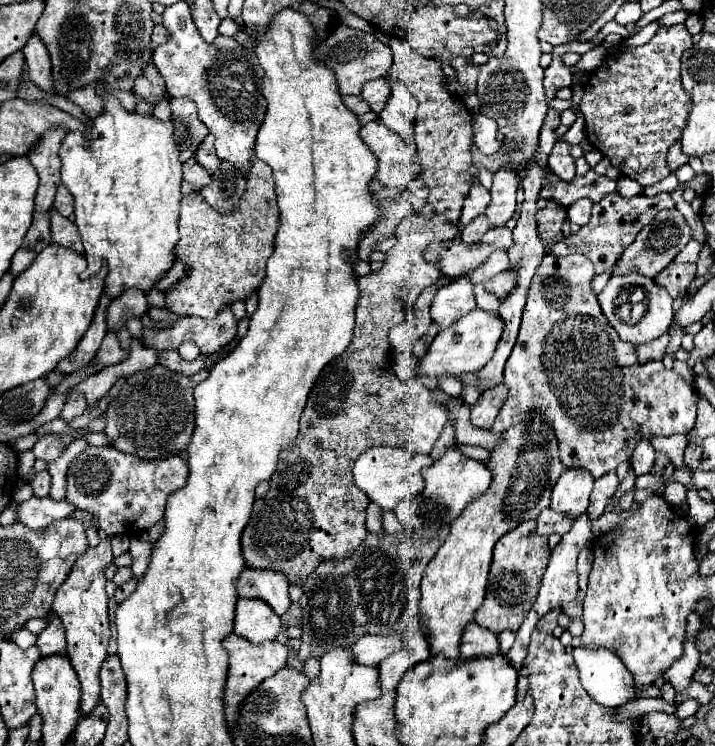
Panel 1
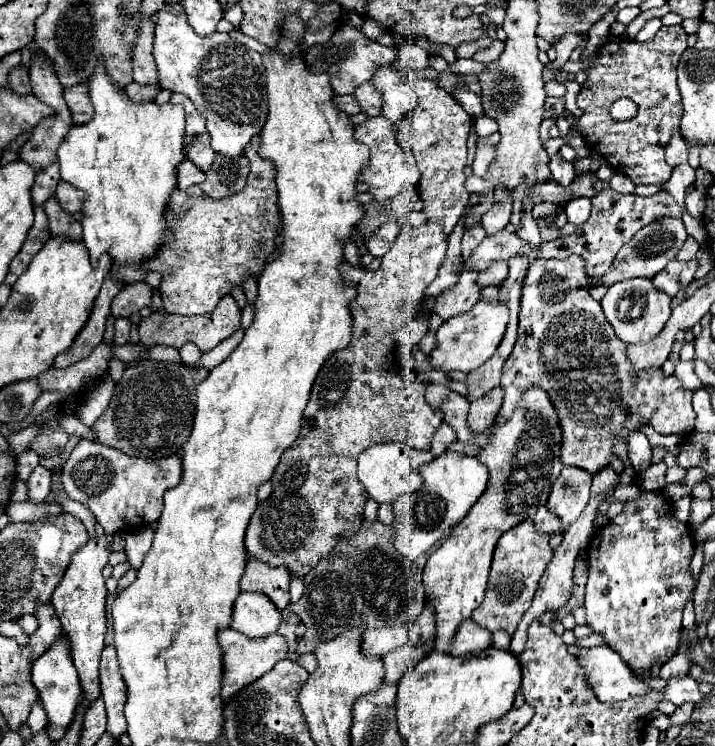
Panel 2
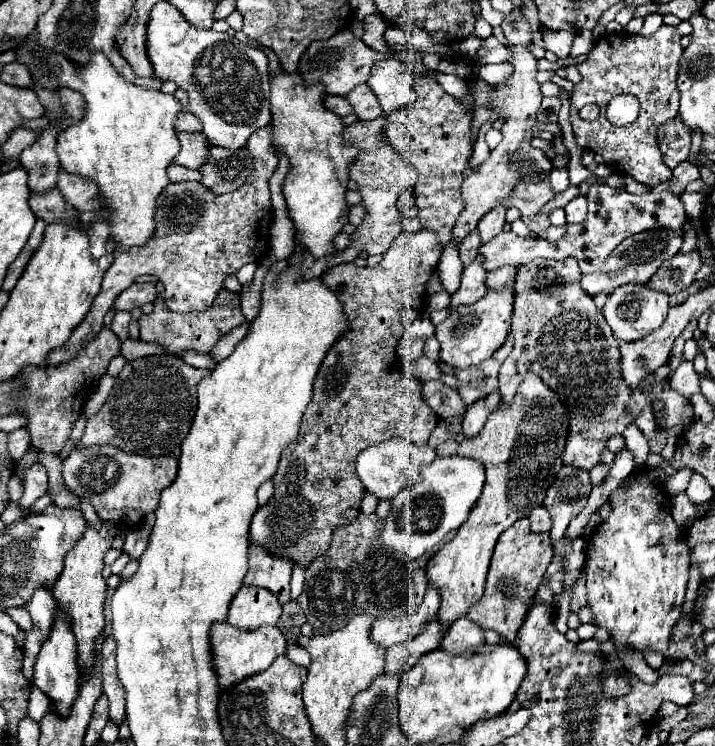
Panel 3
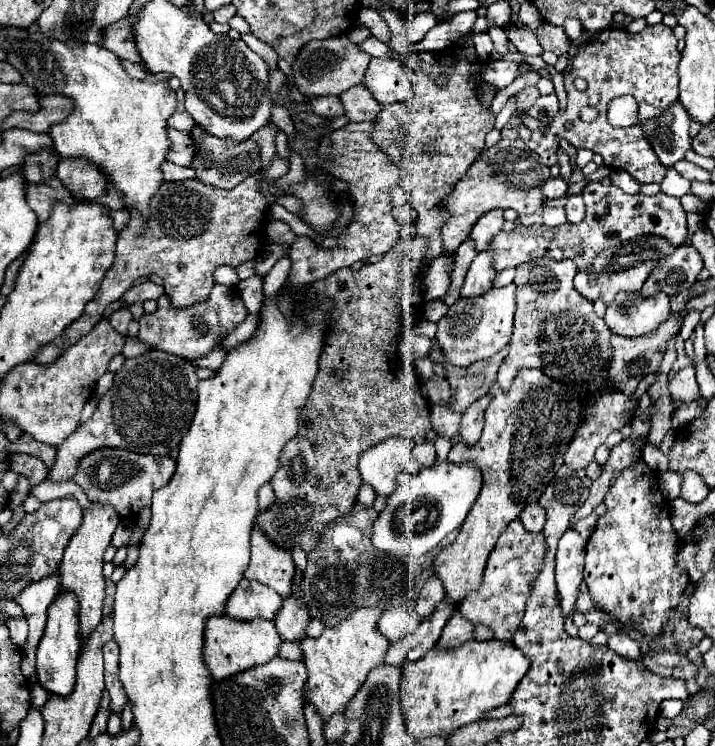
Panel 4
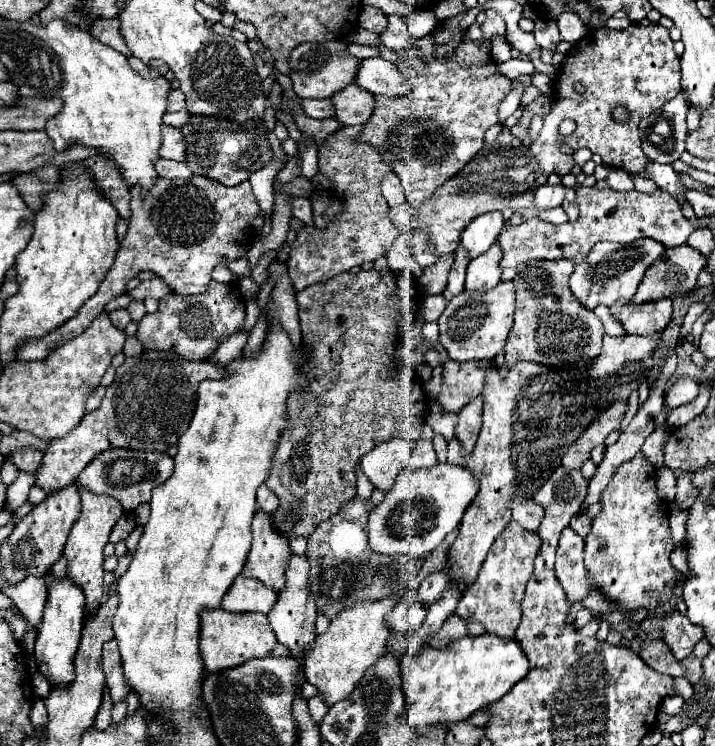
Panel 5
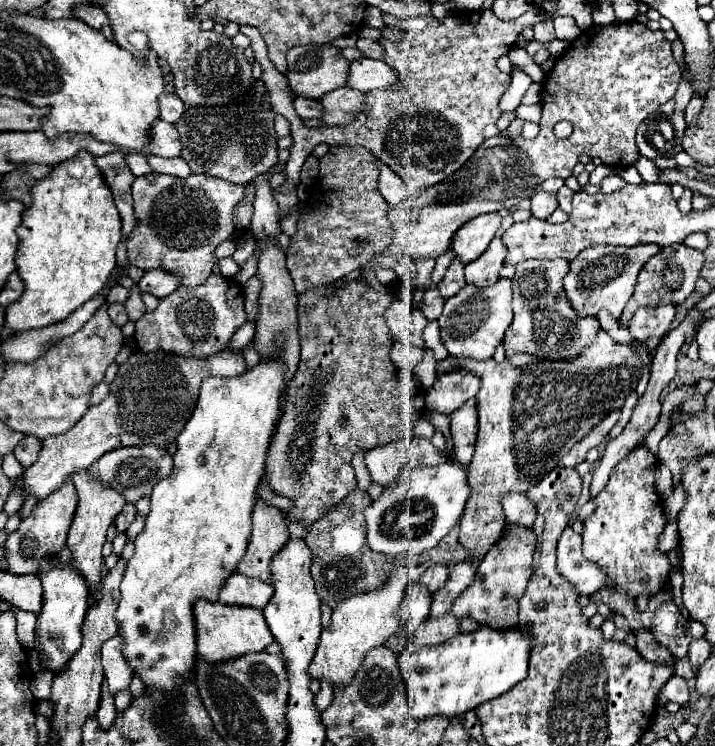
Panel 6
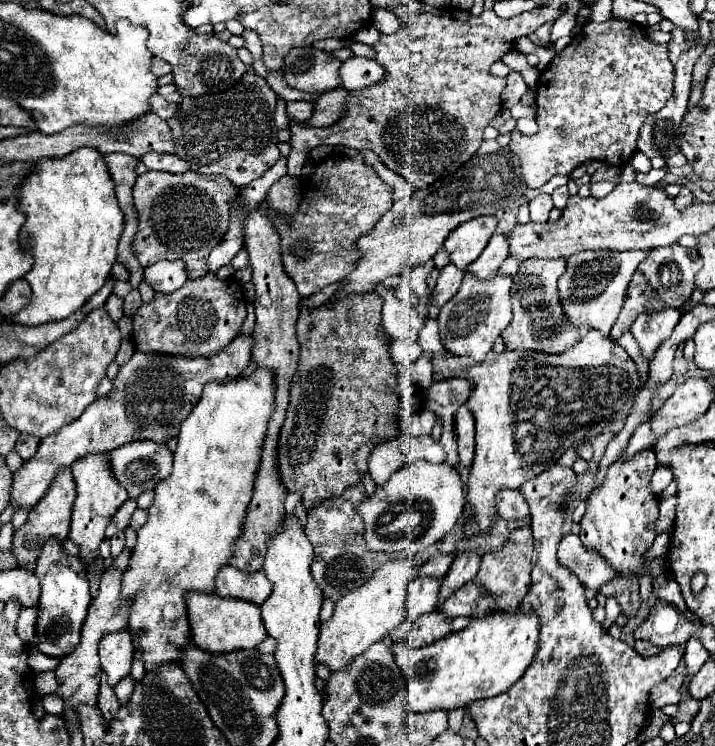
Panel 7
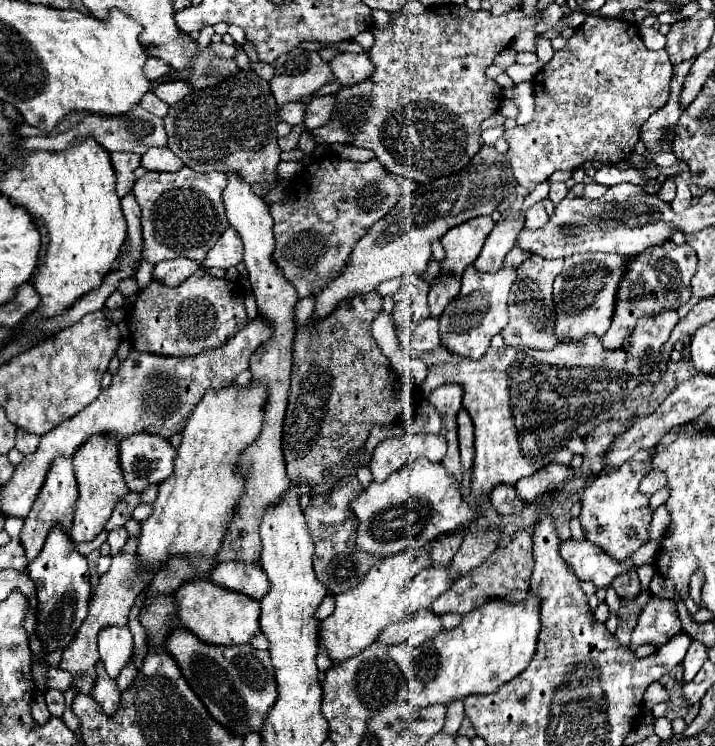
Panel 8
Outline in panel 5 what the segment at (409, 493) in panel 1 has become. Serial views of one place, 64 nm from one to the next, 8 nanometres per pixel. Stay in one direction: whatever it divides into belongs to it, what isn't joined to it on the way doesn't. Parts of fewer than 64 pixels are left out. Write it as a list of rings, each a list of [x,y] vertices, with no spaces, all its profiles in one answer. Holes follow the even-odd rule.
[[[400,438],[378,444],[360,460],[362,470],[370,478],[370,482],[384,492],[396,482],[396,476],[400,474],[400,470],[430,468],[436,462],[438,460],[436,460],[432,442],[426,442],[426,440],[410,442]]]

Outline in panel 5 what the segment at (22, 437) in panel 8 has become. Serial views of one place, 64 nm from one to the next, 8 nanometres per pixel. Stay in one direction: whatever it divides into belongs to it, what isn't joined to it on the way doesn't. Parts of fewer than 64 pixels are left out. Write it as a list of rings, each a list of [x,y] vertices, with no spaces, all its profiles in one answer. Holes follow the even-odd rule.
[[[24,448],[24,450],[16,450],[10,458],[18,466],[18,470],[26,470],[26,472],[34,474],[42,462],[42,452],[36,448]]]

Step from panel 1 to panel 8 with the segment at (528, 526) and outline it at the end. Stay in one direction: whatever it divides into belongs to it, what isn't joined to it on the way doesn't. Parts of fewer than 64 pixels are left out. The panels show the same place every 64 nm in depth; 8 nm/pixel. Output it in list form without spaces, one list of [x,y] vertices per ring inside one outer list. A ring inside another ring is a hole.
[[[520,530],[520,532],[516,532],[514,540],[506,548],[496,548],[490,554],[490,558],[486,558],[480,564],[480,568],[472,570],[472,574],[464,574],[458,580],[454,580],[454,584],[444,594],[440,594],[440,598],[436,598],[436,602],[432,602],[430,608],[434,614],[446,614],[446,612],[466,614],[466,612],[474,610],[476,606],[480,606],[484,600],[494,598],[494,596],[520,602],[524,598],[524,590],[528,590],[532,570],[534,570],[532,536],[524,530]]]

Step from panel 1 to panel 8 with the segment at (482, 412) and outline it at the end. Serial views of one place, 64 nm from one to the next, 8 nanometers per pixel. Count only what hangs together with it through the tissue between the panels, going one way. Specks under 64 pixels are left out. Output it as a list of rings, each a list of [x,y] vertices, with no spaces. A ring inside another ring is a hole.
[[[466,410],[458,412],[458,442],[462,466],[464,470],[470,470],[474,464],[474,432],[472,432],[472,418]]]

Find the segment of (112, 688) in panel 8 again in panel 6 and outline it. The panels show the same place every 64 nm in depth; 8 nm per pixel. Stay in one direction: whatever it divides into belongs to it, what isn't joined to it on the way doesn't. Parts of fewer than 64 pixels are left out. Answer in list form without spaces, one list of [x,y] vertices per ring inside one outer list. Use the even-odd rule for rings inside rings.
[[[106,679],[103,681],[101,689],[100,708],[98,708],[98,712],[96,712],[96,718],[98,718],[100,726],[102,726],[104,730],[108,730],[108,726],[114,722],[118,710],[116,710],[116,706],[114,706],[114,696],[112,696],[110,690],[108,690]]]

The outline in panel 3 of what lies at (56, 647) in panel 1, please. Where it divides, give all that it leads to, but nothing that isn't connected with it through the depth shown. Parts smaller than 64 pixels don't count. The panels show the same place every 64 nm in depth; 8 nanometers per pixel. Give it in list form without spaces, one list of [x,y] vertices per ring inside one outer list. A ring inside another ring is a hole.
[[[40,586],[40,590],[34,590],[32,598],[24,604],[24,608],[32,616],[32,630],[26,634],[26,642],[24,642],[22,672],[24,672],[24,676],[28,676],[32,680],[38,650],[40,650],[42,642],[48,638],[50,626],[54,622],[56,598],[52,598],[52,588]]]

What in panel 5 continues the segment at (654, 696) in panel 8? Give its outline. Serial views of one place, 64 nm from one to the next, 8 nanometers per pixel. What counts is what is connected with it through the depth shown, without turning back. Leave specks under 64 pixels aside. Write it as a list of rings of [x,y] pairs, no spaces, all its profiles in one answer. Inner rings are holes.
[[[674,678],[674,690],[676,690],[676,696],[680,696],[682,700],[692,698],[692,684],[686,678]]]

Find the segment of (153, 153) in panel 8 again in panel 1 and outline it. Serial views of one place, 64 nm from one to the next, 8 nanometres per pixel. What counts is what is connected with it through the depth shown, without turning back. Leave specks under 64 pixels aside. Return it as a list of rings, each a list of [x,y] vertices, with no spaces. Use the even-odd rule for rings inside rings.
[[[194,158],[186,160],[184,162],[184,178],[182,178],[182,194],[200,190],[206,184],[210,184],[210,174]]]

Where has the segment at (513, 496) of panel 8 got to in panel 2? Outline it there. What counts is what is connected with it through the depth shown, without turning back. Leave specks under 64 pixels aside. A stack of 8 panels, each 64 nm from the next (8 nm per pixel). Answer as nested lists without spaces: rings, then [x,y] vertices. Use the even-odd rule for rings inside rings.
[[[540,506],[534,516],[534,526],[536,526],[536,532],[540,534],[554,534],[560,530],[560,520],[548,508]]]

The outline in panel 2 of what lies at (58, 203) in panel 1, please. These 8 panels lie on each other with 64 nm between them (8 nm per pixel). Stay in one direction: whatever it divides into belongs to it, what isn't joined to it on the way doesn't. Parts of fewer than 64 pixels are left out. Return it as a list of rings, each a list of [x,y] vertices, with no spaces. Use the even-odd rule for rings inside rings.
[[[60,180],[58,188],[56,188],[56,198],[58,202],[62,204],[64,210],[76,214],[76,212],[82,212],[82,202],[84,202],[84,194],[82,190],[76,190],[76,186]]]

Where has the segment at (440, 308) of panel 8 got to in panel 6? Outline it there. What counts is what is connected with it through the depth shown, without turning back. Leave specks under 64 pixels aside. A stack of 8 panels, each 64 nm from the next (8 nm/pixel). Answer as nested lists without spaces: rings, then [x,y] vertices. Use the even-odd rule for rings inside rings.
[[[452,260],[452,264],[448,266],[442,282],[438,284],[438,290],[442,294],[442,298],[450,298],[452,294],[456,294],[456,290],[460,290],[466,284],[464,280],[464,266],[460,266],[458,260]]]

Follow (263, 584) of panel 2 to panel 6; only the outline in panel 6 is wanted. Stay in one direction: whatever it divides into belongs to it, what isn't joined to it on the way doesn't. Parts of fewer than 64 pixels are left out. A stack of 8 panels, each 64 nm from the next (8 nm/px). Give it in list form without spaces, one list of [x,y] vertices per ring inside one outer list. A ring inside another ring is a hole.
[[[258,496],[252,512],[250,544],[244,552],[244,558],[240,560],[238,572],[270,582],[268,564],[286,540],[288,540],[288,526],[284,512],[276,506],[266,504],[266,500]]]

